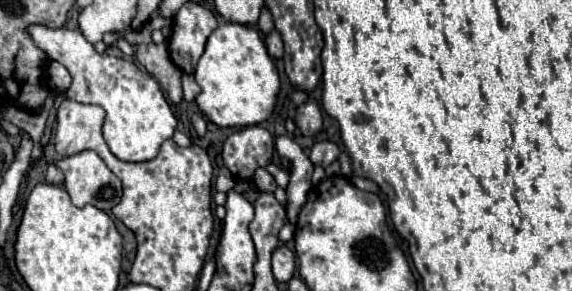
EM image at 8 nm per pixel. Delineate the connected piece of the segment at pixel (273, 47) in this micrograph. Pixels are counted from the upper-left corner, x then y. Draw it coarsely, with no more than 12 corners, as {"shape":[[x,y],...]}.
{"shape":[[276,30],[266,36],[272,58],[282,58],[282,38]]}

